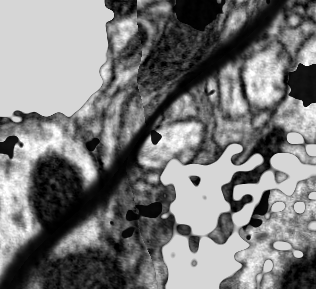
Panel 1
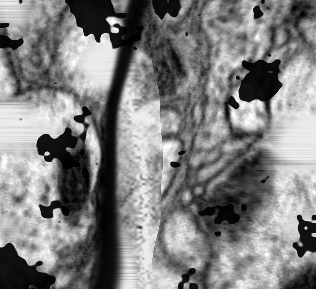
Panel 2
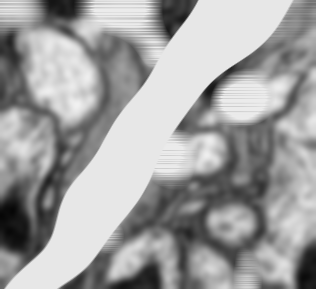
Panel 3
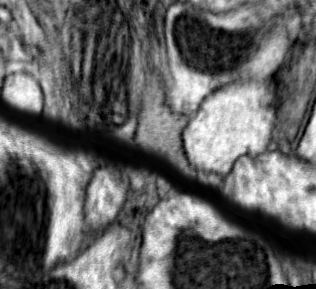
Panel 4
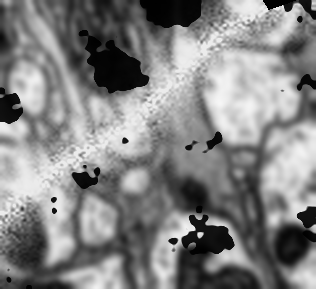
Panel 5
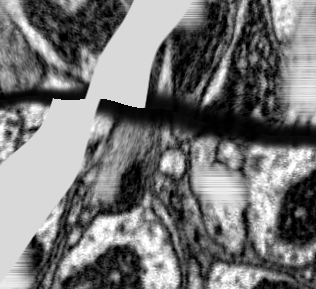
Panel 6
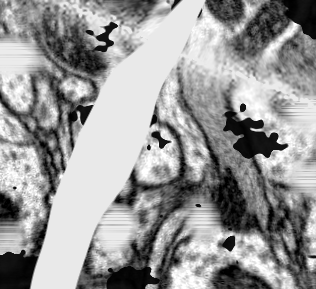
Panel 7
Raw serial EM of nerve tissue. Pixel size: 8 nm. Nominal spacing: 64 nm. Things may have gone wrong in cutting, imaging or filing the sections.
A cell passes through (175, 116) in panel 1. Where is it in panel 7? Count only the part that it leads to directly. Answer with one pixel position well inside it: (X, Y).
(77, 90)

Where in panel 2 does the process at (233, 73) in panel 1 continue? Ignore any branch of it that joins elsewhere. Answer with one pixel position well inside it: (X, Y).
(213, 130)

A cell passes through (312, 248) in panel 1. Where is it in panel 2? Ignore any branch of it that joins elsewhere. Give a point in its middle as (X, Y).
(287, 226)

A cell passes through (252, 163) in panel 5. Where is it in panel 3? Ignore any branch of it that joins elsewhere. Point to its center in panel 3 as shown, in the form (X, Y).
(75, 138)

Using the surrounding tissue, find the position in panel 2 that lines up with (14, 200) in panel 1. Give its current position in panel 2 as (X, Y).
(42, 182)

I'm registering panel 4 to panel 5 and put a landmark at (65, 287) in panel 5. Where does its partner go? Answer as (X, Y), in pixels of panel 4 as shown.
(62, 282)

